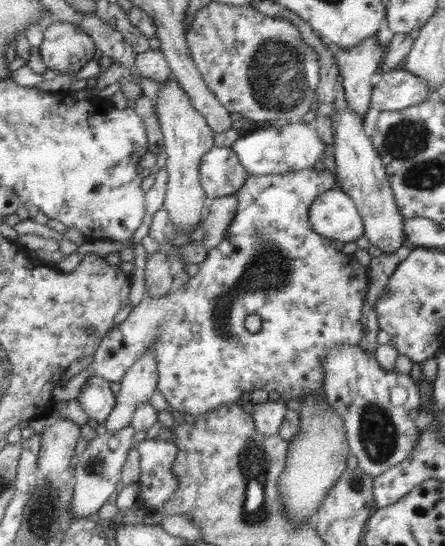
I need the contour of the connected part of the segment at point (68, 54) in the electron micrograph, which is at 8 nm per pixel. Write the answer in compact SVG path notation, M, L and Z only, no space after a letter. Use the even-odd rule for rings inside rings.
M52 22L44 28L38 52L44 63L60 75L75 75L94 59L97 45L90 34L68 22Z

